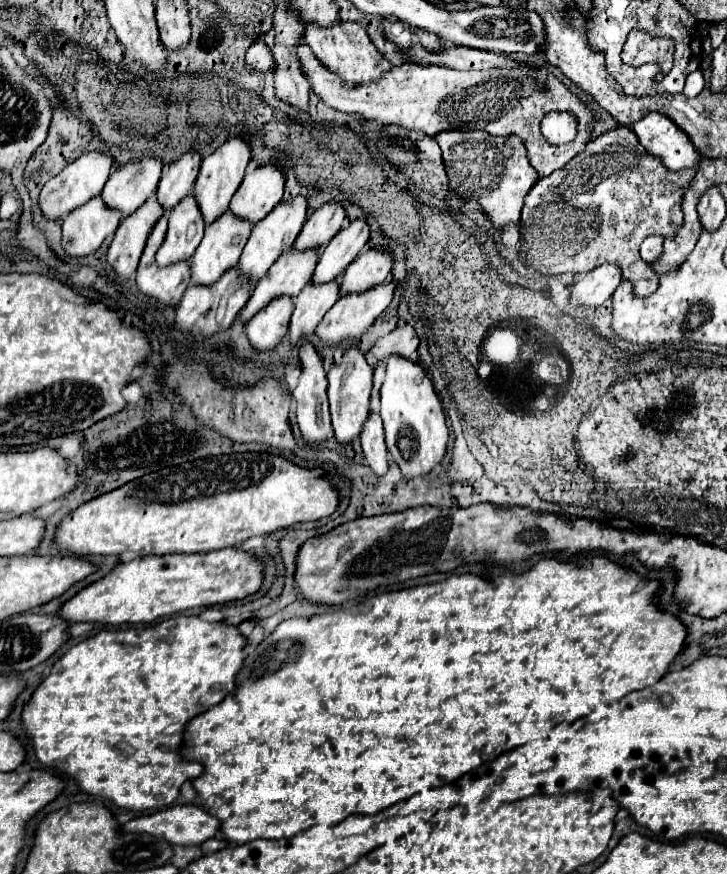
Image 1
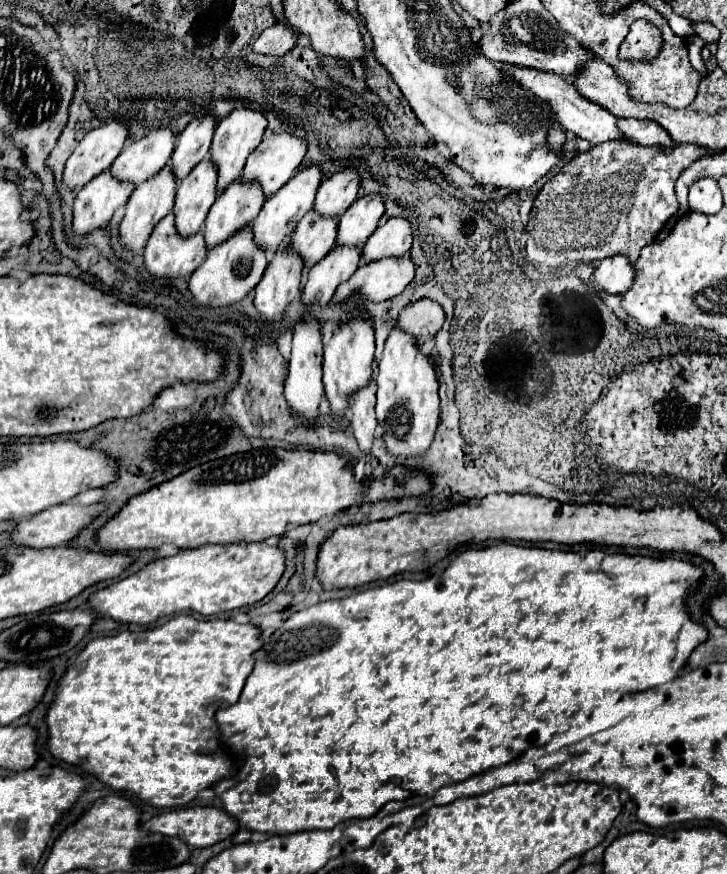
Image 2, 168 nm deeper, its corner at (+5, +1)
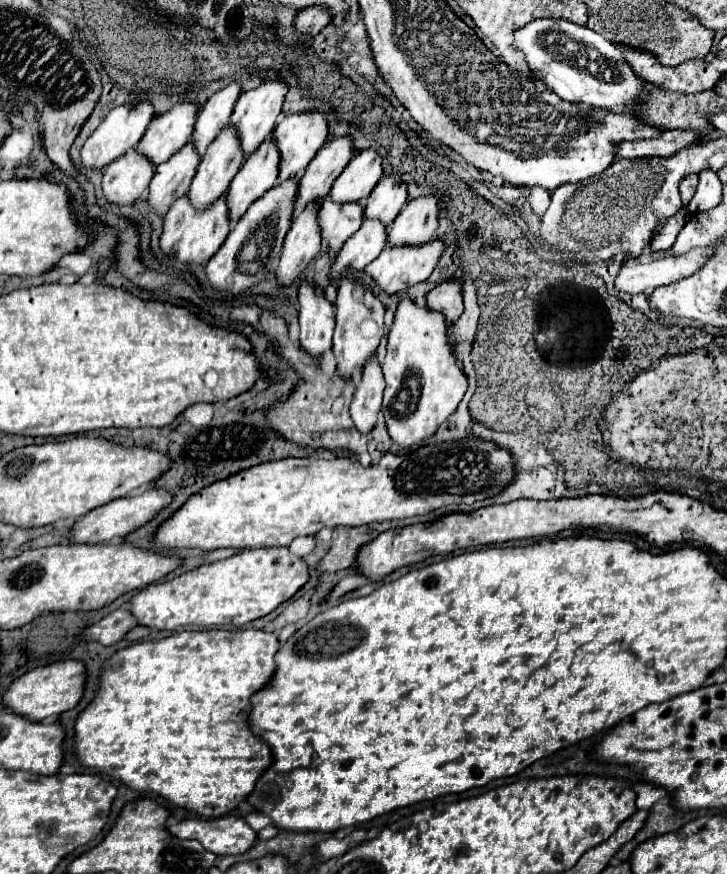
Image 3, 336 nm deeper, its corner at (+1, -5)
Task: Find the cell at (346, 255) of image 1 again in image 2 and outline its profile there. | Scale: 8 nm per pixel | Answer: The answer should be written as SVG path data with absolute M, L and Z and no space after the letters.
M366 194L358 198L342 216L338 224L336 244L358 244L362 246L376 230L384 214L384 200L378 194Z

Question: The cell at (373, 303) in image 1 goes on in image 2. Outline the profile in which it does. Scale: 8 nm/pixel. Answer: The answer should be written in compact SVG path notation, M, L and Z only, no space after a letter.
M408 256L400 258L380 258L368 264L360 264L358 270L338 286L334 302L354 300L362 296L364 300L384 302L398 296L414 278L414 262Z

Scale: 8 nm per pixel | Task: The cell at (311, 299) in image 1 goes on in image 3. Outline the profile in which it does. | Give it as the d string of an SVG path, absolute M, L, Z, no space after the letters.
M364 220L360 230L354 232L330 266L330 280L338 280L348 272L360 272L370 264L386 246L386 228L378 220Z

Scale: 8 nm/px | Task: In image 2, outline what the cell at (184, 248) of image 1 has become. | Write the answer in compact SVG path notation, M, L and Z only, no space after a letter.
M206 156L178 182L174 214L180 236L194 236L202 228L206 214L216 200L216 172L218 168L214 168L210 156Z

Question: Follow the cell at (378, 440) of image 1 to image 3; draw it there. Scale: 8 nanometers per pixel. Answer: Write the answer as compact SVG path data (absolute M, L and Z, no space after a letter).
M370 360L366 364L366 370L362 372L362 378L354 392L354 400L350 404L350 414L358 432L368 434L376 426L376 418L382 406L382 392L384 392L382 368L376 360Z

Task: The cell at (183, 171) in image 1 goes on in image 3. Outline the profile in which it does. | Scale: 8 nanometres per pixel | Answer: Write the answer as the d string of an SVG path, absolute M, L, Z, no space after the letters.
M236 82L228 84L224 90L216 92L198 114L198 120L194 124L192 142L200 158L204 156L206 148L216 140L216 136L224 130L226 118L230 118L230 110L234 110L234 102L240 96L240 86Z

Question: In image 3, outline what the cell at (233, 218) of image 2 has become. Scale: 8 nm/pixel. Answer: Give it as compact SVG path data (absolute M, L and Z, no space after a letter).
M266 138L258 154L254 154L254 158L248 158L240 166L238 174L234 176L228 188L226 206L230 222L238 222L252 202L256 202L270 188L274 188L276 178L278 178L278 150L274 150L274 146L270 146L270 138Z

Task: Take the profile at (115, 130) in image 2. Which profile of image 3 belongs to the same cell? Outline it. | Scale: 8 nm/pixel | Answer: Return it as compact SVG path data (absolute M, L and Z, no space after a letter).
M148 102L138 104L138 106L130 106L130 108L128 106L116 106L104 118L104 122L92 132L92 136L86 140L86 144L82 146L82 152L80 152L82 166L84 168L100 168L102 170L110 162L114 162L116 158L126 154L130 148L134 148L140 142L146 126L148 126L148 122L152 118L154 118L154 110L152 110L152 106Z

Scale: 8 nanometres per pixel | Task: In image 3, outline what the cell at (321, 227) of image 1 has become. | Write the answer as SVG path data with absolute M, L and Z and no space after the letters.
M362 150L348 162L344 172L336 178L328 196L332 202L360 202L362 198L370 196L380 176L380 156L374 150Z

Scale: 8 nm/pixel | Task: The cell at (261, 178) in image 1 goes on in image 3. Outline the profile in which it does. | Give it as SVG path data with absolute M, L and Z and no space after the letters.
M304 112L286 116L272 132L280 152L278 180L300 178L328 138L328 122L320 112Z

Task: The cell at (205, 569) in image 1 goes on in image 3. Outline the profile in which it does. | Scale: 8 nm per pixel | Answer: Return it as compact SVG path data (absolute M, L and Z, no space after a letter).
M254 548L242 550L230 558L198 566L190 572L184 572L168 582L156 582L140 592L136 592L130 600L130 614L138 620L140 626L148 626L150 630L176 630L178 626L222 626L234 624L242 626L256 618L270 614L278 604L286 602L296 594L300 586L308 580L308 566L302 558L294 556L288 548Z

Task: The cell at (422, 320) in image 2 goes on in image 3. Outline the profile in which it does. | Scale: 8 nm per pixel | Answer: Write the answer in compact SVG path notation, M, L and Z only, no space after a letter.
M446 280L434 290L430 290L426 294L426 306L434 312L440 312L448 324L454 324L464 310L462 296L460 296L460 282Z

